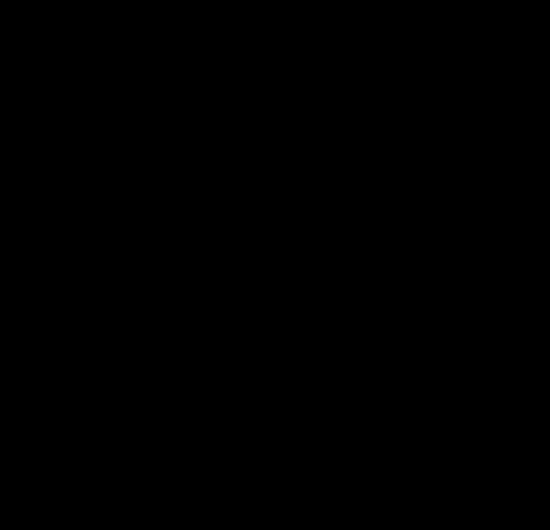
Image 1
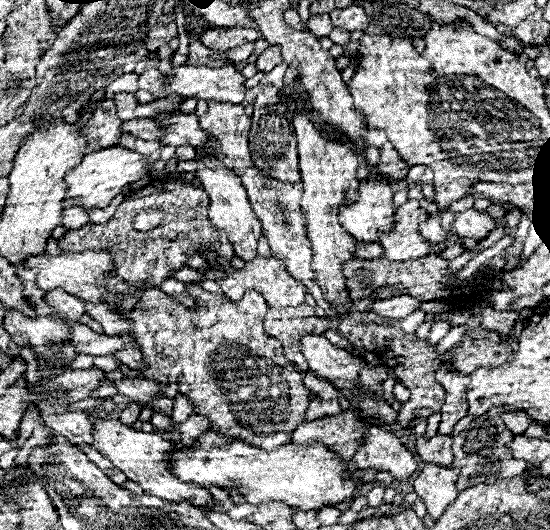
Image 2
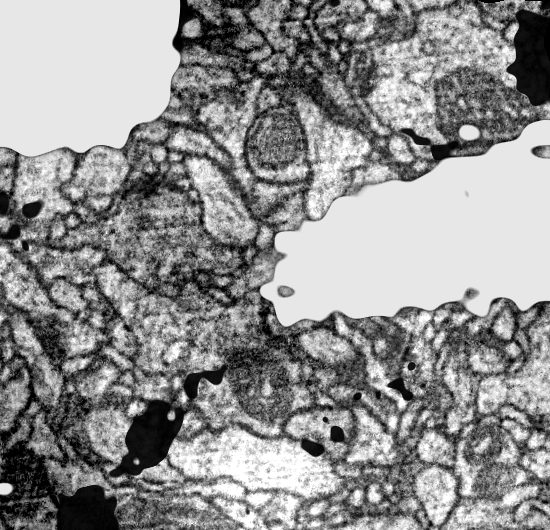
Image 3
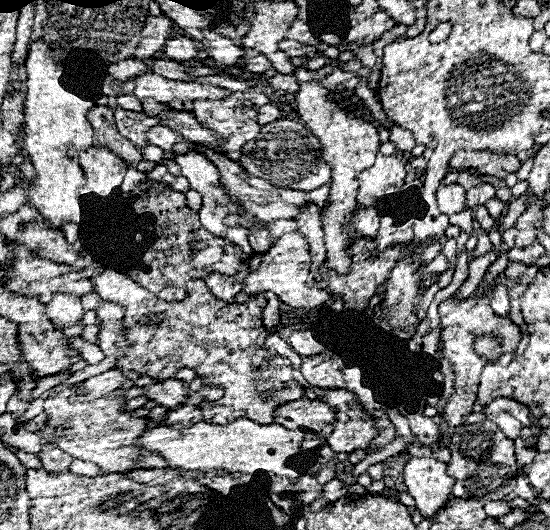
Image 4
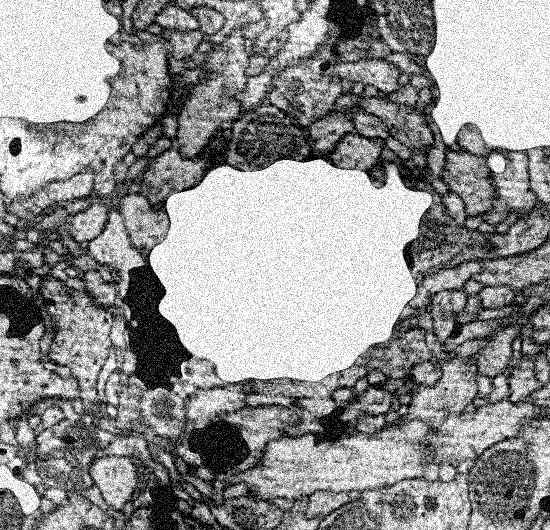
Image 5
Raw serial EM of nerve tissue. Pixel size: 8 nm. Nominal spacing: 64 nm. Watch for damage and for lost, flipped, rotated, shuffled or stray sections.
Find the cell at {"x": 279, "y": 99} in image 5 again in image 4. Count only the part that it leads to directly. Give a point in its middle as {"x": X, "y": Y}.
{"x": 270, "y": 113}

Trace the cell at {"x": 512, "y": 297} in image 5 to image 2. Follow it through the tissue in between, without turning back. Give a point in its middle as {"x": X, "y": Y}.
{"x": 69, "y": 307}

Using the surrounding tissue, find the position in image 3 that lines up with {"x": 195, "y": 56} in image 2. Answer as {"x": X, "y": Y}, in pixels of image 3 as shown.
{"x": 189, "y": 57}

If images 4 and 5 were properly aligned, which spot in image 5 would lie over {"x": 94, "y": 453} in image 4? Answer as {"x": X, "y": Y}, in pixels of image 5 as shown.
{"x": 425, "y": 455}

